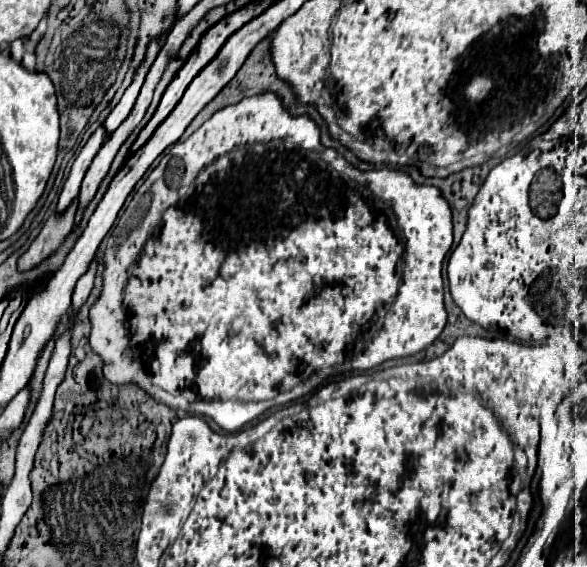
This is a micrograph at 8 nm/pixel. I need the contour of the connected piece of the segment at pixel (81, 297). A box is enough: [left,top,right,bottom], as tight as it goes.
[71,258,97,314]

